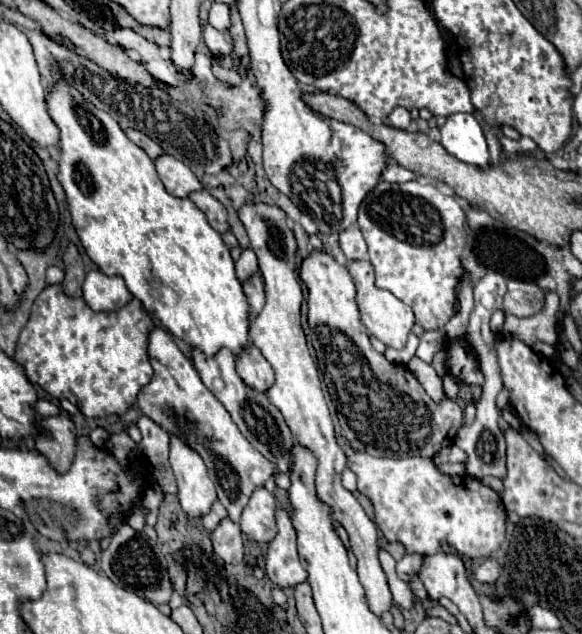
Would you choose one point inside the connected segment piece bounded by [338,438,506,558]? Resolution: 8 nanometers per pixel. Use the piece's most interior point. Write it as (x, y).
(415, 504)

